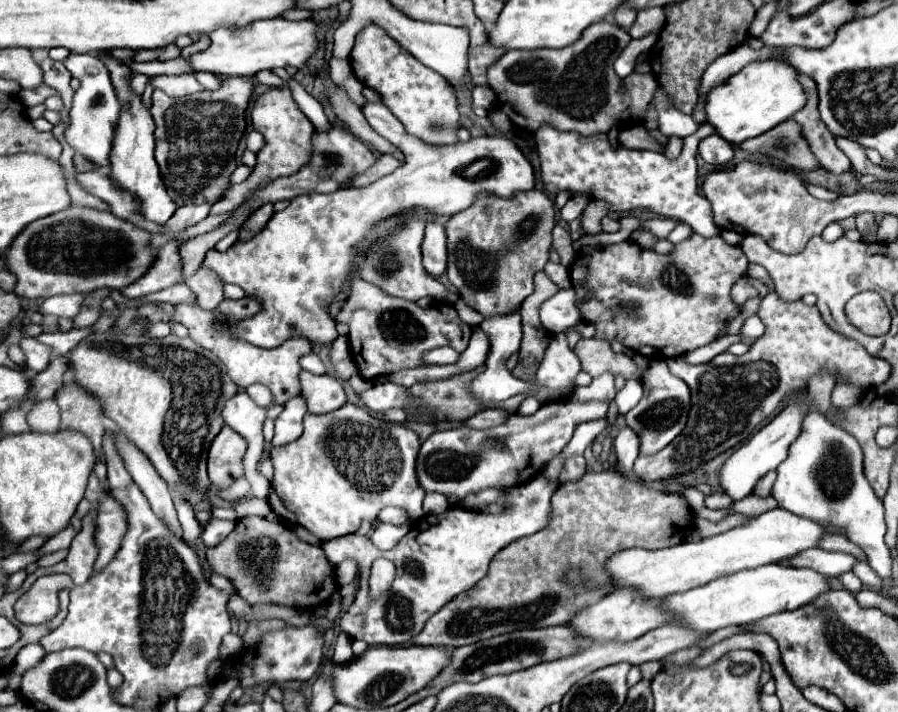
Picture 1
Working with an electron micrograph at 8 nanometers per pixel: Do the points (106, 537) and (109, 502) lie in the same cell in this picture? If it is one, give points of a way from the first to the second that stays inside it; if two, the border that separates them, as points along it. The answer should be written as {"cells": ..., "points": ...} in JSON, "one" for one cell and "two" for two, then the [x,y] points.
{"cells":"one","points":[[116,513]]}

